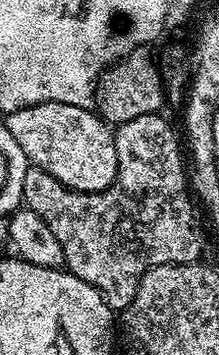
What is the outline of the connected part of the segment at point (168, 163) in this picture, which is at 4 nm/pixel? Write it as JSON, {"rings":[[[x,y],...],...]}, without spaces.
{"rings":[[[150,113],[117,124],[114,128],[114,148],[118,150],[118,174],[115,184],[105,192],[79,192],[67,188],[41,168],[29,166],[26,178],[22,181],[22,194],[26,208],[38,214],[58,238],[67,271],[97,288],[104,295],[109,308],[122,310],[134,302],[138,282],[142,282],[144,275],[154,266],[195,264],[201,256],[200,236],[196,233],[196,220],[192,217],[194,200],[186,175],[186,156],[182,151],[181,137],[180,140],[176,137],[171,122],[164,114]]]}

